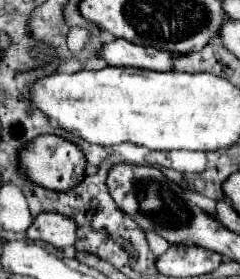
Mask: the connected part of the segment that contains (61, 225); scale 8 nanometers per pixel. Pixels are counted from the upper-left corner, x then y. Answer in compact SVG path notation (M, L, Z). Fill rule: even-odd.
M43 213L27 229L27 237L31 241L45 241L51 243L55 249L65 249L75 245L77 241L75 233L77 233L75 223L59 213Z

